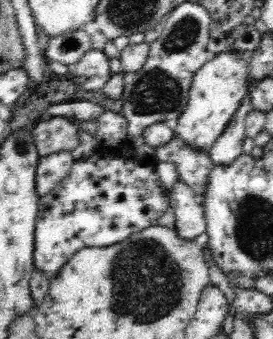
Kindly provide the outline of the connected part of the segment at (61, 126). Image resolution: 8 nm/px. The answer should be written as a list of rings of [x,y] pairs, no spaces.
[[[44,117],[30,127],[39,156],[54,152],[72,152],[78,148],[79,127],[64,117]]]

